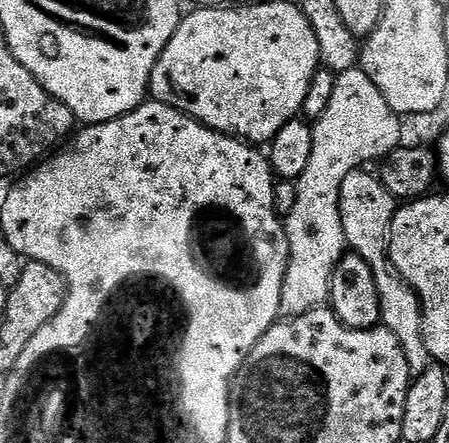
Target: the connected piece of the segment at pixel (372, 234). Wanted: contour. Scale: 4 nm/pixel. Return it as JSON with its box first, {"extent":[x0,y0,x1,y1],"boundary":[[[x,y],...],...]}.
{"extent":[341,168,431,375],"boundary":[[[364,168],[356,169],[354,173],[347,175],[347,179],[343,179],[343,191],[341,192],[341,218],[343,219],[345,240],[348,248],[360,253],[363,260],[368,261],[369,266],[373,268],[375,283],[379,287],[381,320],[384,328],[389,329],[399,339],[399,343],[403,347],[403,355],[407,355],[409,372],[410,374],[416,375],[429,368],[431,364],[431,358],[427,351],[427,347],[425,346],[423,335],[421,334],[421,328],[423,327],[423,319],[421,318],[421,300],[417,298],[416,291],[412,289],[402,277],[397,276],[387,260],[387,249],[383,244],[383,238],[386,236],[389,228],[389,222],[393,219],[395,199],[387,191],[385,184],[381,182],[380,176],[373,174],[372,177],[371,174],[365,172],[369,171],[366,171]]]}

